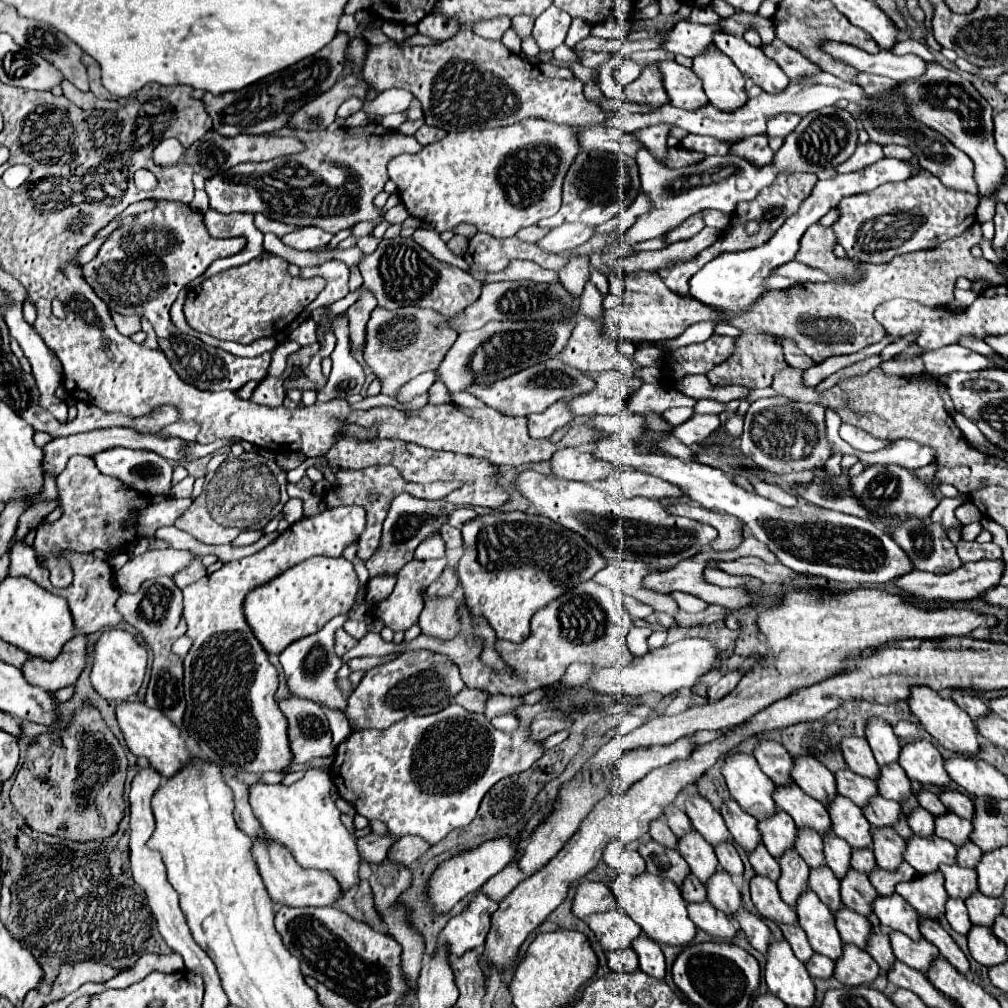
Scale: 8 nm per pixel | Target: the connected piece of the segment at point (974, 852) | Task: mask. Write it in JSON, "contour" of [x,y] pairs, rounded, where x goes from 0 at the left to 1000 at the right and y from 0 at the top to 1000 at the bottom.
{"contour":[[[959,835],[957,839],[953,839],[951,843],[949,843],[949,857],[951,859],[957,859],[957,861],[967,861],[969,859],[969,855],[973,853],[973,849],[975,849],[975,845],[965,837],[965,835]]]}

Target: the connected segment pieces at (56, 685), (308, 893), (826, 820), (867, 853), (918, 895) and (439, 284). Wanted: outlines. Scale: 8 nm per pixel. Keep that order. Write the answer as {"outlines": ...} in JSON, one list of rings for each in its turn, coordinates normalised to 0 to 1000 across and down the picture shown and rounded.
{"outlines":[[[[76,629],[63,641],[57,653],[45,655],[31,651],[23,659],[21,667],[29,679],[55,687],[74,679],[82,661],[84,661],[84,631]]],[[[253,833],[251,835],[251,851],[255,855],[257,867],[263,875],[263,881],[273,897],[281,899],[330,899],[332,893],[338,891],[338,877],[324,865],[313,861],[301,861],[293,855],[287,843],[275,839],[273,835]]],[[[791,778],[771,782],[767,792],[771,792],[771,802],[779,804],[789,813],[791,821],[805,821],[814,829],[824,823],[822,804],[814,796],[801,790]]],[[[864,841],[848,843],[846,849],[844,849],[844,861],[850,863],[850,865],[864,867],[864,865],[870,861],[870,857],[868,857],[868,849],[866,849],[866,843],[864,843]]],[[[934,865],[908,869],[904,875],[890,877],[888,885],[896,889],[918,911],[930,913],[932,909],[938,907],[938,897],[941,893],[941,887],[938,883]]],[[[398,234],[390,238],[378,238],[370,252],[360,254],[356,268],[360,274],[358,286],[370,290],[370,294],[376,298],[376,304],[382,306],[418,304],[428,306],[439,313],[453,313],[463,304],[473,300],[479,286],[479,280],[471,278],[463,268],[430,256],[414,240]]]]}

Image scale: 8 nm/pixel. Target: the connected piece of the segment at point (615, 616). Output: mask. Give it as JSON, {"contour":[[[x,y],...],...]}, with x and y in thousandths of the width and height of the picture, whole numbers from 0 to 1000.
{"contour":[[[580,577],[576,581],[570,581],[564,585],[564,589],[559,589],[553,593],[553,597],[547,597],[541,605],[535,605],[527,613],[527,629],[521,637],[509,639],[509,637],[495,637],[493,645],[497,653],[511,663],[511,671],[499,671],[489,669],[483,661],[475,655],[475,639],[469,635],[467,629],[455,629],[445,637],[434,637],[432,633],[422,633],[416,629],[406,639],[388,639],[380,637],[376,629],[366,627],[352,643],[348,643],[338,655],[344,657],[354,651],[382,651],[388,647],[402,647],[402,645],[430,645],[436,649],[445,651],[449,659],[455,661],[457,673],[463,683],[475,683],[483,685],[485,688],[501,688],[501,690],[517,690],[525,685],[537,683],[539,679],[547,679],[557,673],[561,663],[568,657],[576,657],[586,661],[586,669],[602,663],[602,661],[624,661],[628,655],[628,649],[622,643],[622,629],[628,623],[628,613],[622,609],[620,603],[610,601],[606,597],[606,589],[598,583],[594,583],[590,577]]]}

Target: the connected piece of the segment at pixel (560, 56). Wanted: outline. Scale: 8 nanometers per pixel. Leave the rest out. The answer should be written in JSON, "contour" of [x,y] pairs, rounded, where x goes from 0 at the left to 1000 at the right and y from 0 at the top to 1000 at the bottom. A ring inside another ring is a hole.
{"contour":[[[561,44],[554,46],[549,51],[549,56],[554,61],[562,60],[563,62],[573,62],[573,57],[571,53],[569,53],[567,49],[562,46]]]}

